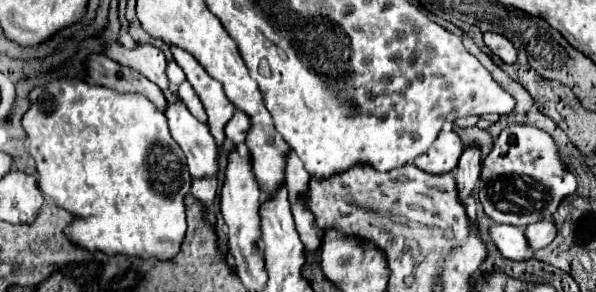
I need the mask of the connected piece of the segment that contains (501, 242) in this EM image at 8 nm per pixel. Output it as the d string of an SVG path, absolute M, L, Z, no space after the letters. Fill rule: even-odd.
M492 225L488 229L488 233L490 233L490 239L494 241L494 245L498 247L498 251L506 259L522 261L522 259L530 259L532 257L522 229L512 227L512 225Z

